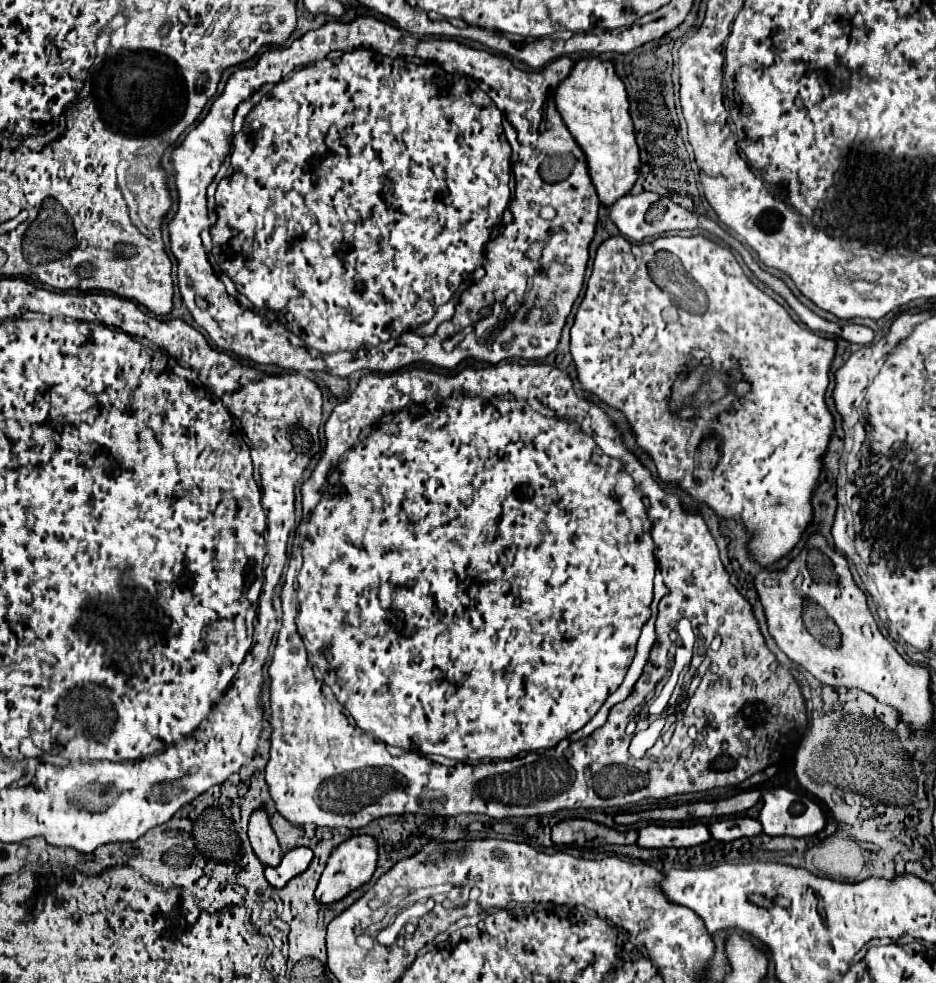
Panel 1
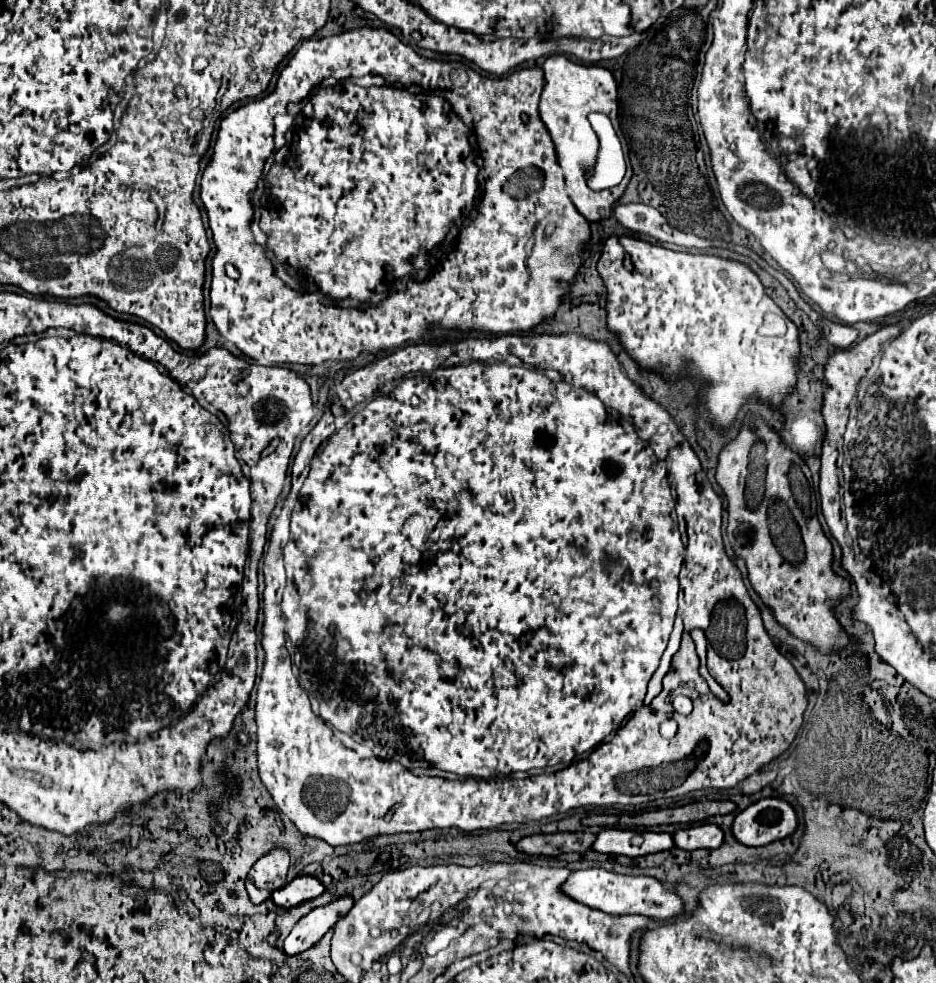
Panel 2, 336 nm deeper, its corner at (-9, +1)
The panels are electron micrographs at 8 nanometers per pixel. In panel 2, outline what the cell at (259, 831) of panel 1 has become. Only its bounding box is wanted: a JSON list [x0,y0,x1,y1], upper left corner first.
[245,848,289,904]

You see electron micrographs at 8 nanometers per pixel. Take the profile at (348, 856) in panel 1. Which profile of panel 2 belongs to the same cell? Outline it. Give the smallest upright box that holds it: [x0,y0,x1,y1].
[283,896,353,956]

